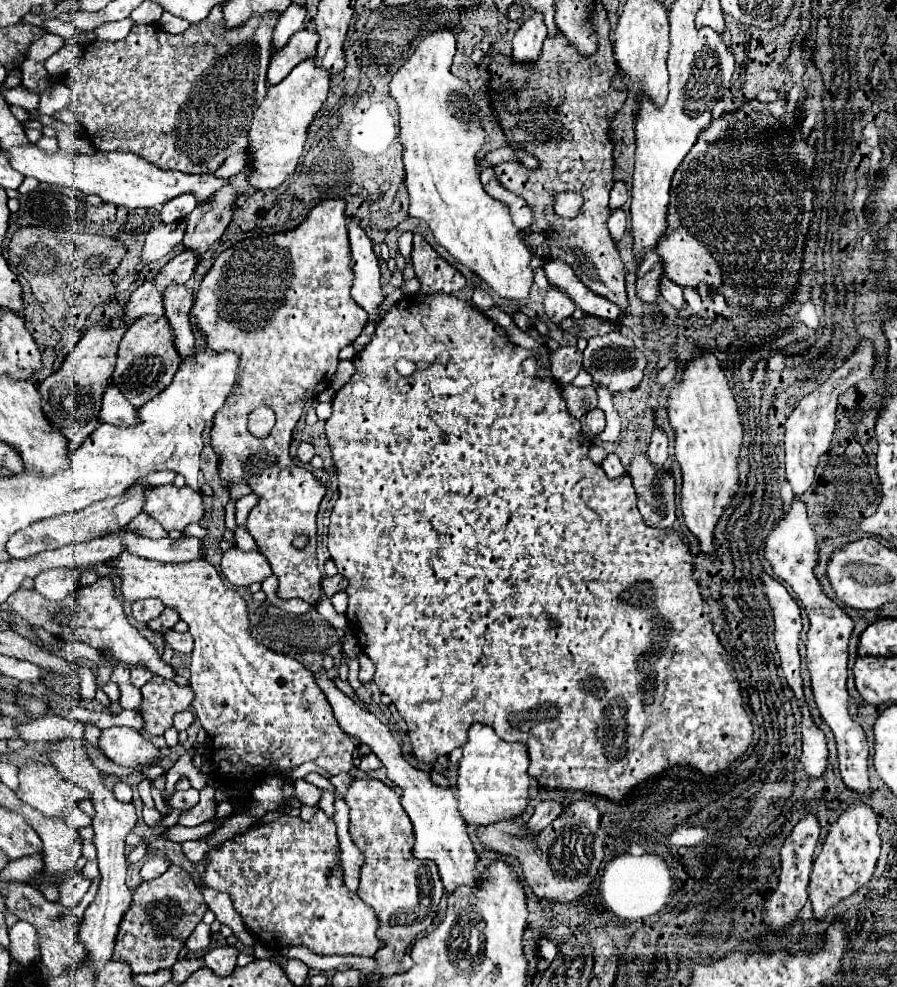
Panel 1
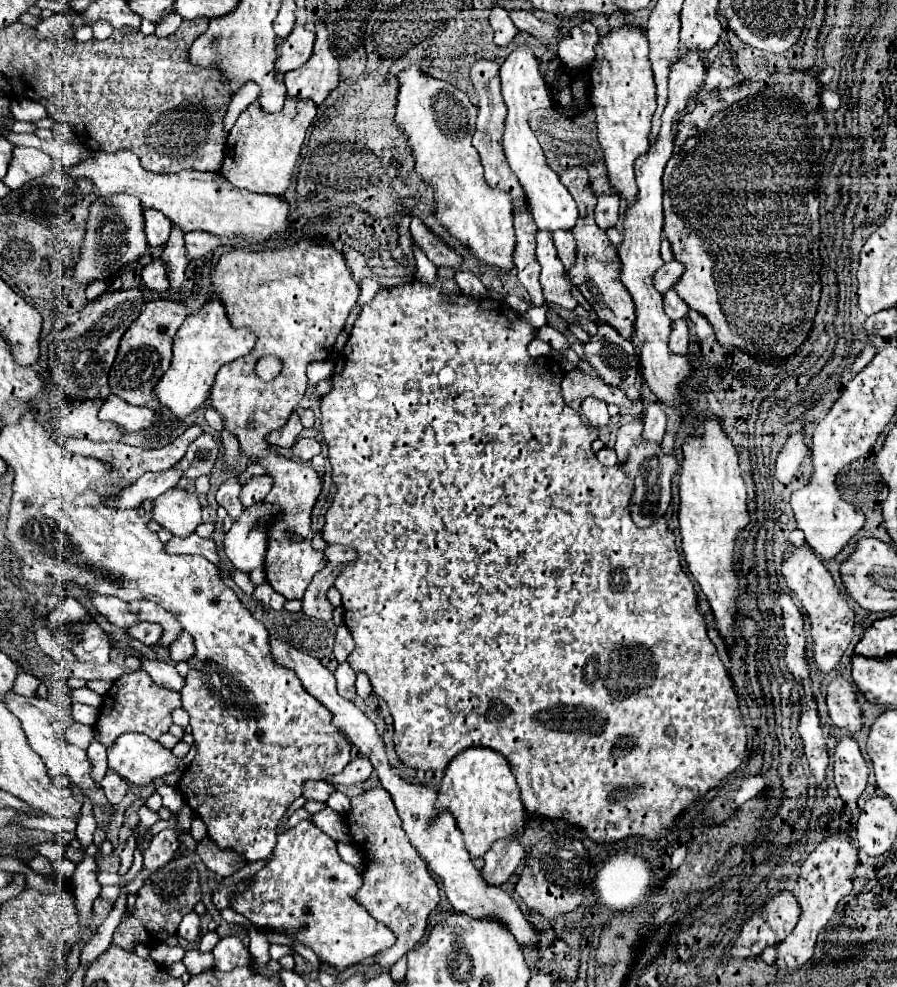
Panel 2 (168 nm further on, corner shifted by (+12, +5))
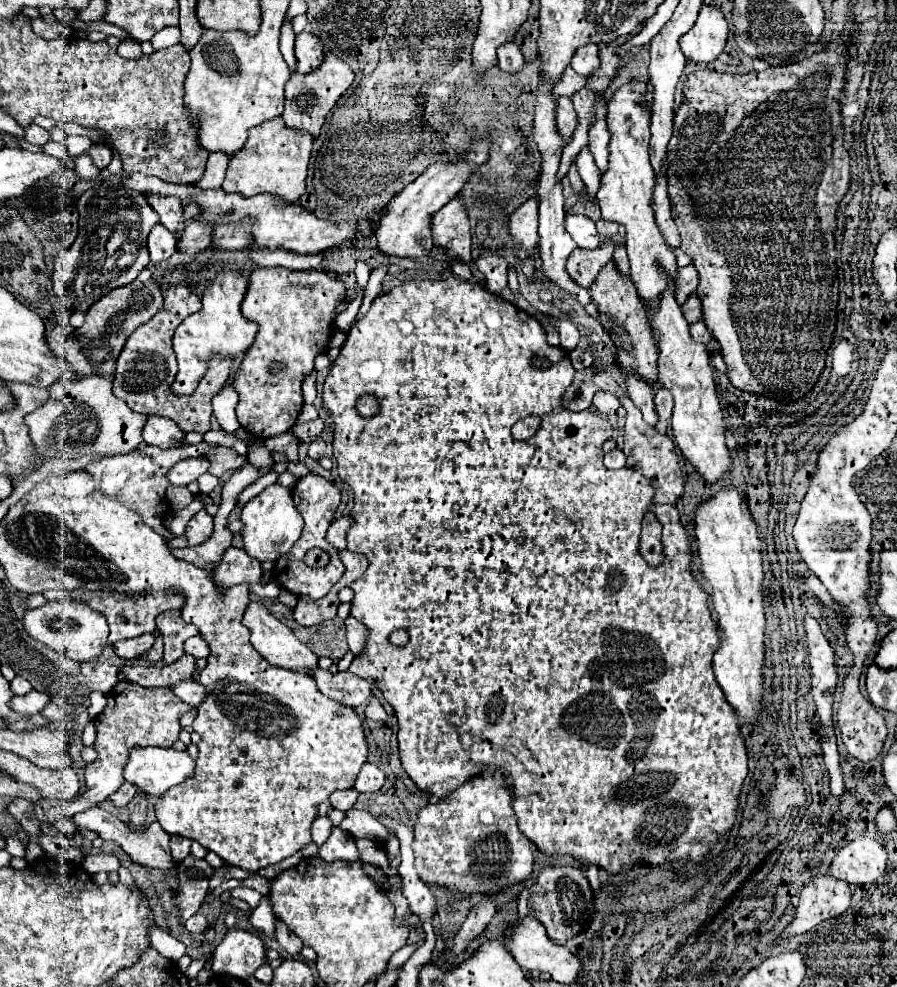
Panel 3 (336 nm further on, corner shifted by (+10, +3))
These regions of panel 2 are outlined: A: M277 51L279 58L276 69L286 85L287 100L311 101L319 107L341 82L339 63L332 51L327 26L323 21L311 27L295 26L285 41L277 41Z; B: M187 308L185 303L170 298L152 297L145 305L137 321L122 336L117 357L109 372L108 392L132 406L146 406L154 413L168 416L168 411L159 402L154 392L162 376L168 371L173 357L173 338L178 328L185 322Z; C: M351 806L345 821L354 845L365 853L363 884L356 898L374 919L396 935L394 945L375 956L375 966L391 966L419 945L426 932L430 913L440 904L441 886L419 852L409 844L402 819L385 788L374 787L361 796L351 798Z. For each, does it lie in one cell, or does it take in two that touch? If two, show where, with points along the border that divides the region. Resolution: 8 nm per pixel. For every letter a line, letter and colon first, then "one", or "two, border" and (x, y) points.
A: two, border (311, 26), (314, 32), (312, 53), (300, 67), (287, 71), (280, 76)
B: one
C: one

